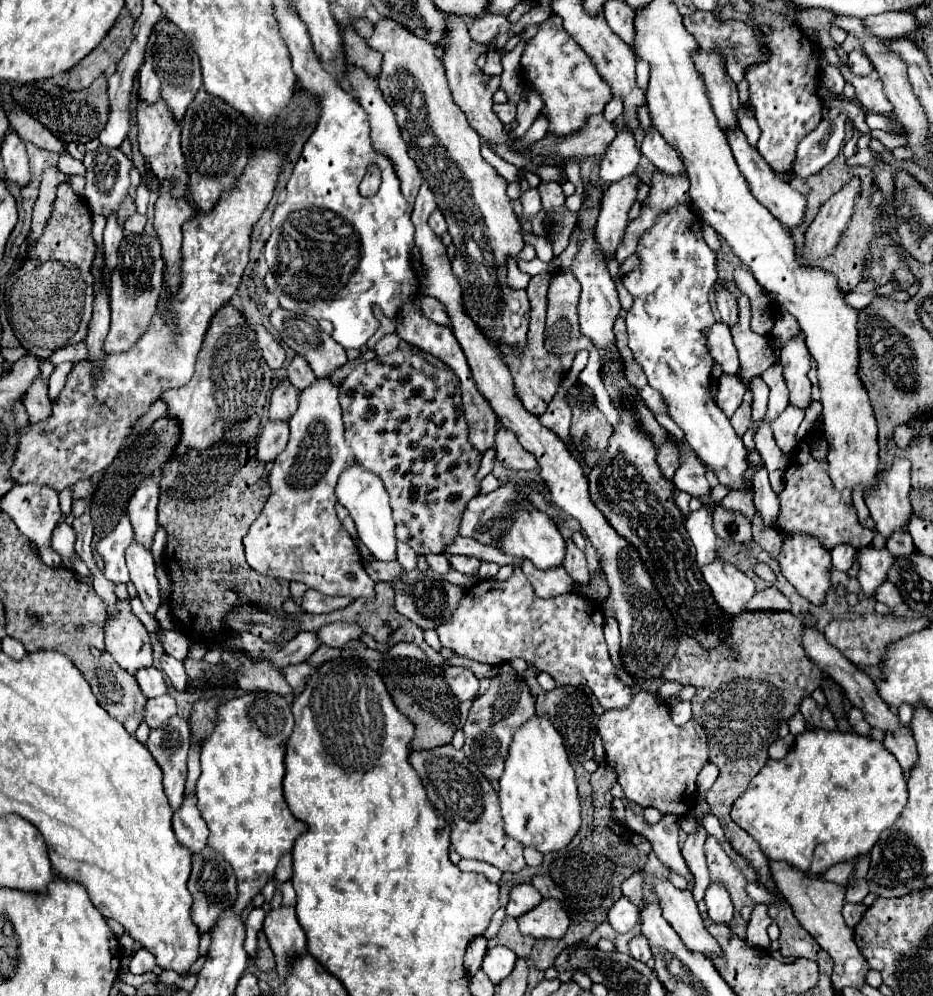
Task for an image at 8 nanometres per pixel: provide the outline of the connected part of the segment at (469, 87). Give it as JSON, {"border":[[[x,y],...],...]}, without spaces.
{"border":[[[445,15],[445,21],[447,21],[447,29],[449,29],[449,35],[445,37],[445,53],[441,57],[443,65],[445,65],[445,71],[447,71],[447,79],[449,79],[449,87],[451,87],[451,93],[453,93],[453,101],[461,107],[461,111],[467,115],[467,121],[469,125],[481,135],[481,139],[487,139],[491,143],[505,143],[505,145],[513,145],[515,139],[507,139],[509,135],[503,131],[503,125],[501,121],[497,121],[497,115],[493,113],[491,105],[491,97],[493,93],[499,89],[499,77],[491,77],[491,81],[487,85],[483,85],[483,71],[475,65],[477,57],[481,53],[488,52],[489,50],[495,50],[492,45],[479,45],[475,43],[469,33],[467,33],[467,23],[459,17],[453,17],[453,15]]]}

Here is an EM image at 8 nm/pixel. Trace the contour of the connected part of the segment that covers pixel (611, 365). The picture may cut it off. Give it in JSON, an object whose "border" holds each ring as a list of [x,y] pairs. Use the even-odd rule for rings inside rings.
{"border":[[[595,167],[589,175],[589,181],[583,181],[583,195],[581,195],[581,209],[579,209],[579,219],[577,219],[577,229],[581,233],[579,237],[579,249],[577,249],[577,255],[571,263],[571,271],[573,275],[577,277],[577,281],[581,283],[581,295],[579,295],[579,325],[581,325],[581,333],[585,333],[593,343],[595,347],[599,349],[599,353],[603,355],[603,371],[601,371],[601,377],[603,377],[603,383],[607,387],[607,391],[611,393],[611,399],[613,399],[613,405],[619,409],[619,403],[621,403],[621,397],[619,393],[627,391],[627,393],[633,393],[629,399],[633,403],[633,409],[637,409],[637,415],[639,415],[639,421],[641,425],[645,427],[645,431],[649,431],[649,435],[653,437],[655,445],[659,447],[661,441],[665,441],[665,437],[669,437],[669,433],[655,421],[653,413],[647,409],[647,405],[641,401],[641,397],[637,395],[637,389],[625,379],[623,373],[613,373],[613,369],[617,369],[617,347],[615,347],[615,335],[613,335],[613,323],[615,323],[615,317],[617,313],[621,311],[621,305],[619,305],[619,297],[617,297],[617,291],[615,291],[615,283],[611,279],[611,273],[605,265],[605,253],[599,249],[597,245],[597,239],[595,239],[595,225],[597,225],[597,217],[599,217],[599,207],[585,207],[585,199],[587,199],[587,189],[589,185],[593,187],[599,187],[599,169]]]}

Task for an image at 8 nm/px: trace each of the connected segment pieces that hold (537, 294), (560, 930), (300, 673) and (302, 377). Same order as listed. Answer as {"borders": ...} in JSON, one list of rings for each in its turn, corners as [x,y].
{"borders":[[[[553,271],[547,273],[539,273],[535,277],[531,277],[529,287],[527,287],[527,295],[531,301],[531,319],[529,319],[529,333],[527,333],[527,343],[525,349],[515,351],[513,347],[509,347],[507,343],[499,343],[501,353],[505,353],[505,361],[509,365],[511,377],[513,377],[513,385],[515,385],[515,395],[519,397],[519,401],[523,403],[523,407],[533,413],[533,415],[543,415],[547,411],[547,405],[551,403],[553,395],[559,389],[561,379],[565,377],[565,373],[569,371],[575,355],[553,355],[545,349],[543,345],[543,327],[545,327],[545,311],[547,311],[547,289],[551,283]]],[[[543,899],[537,907],[517,919],[519,931],[531,937],[563,937],[569,927],[569,915],[557,899]]],[[[311,663],[289,665],[289,667],[285,667],[285,669],[283,669],[283,675],[285,675],[285,679],[287,679],[287,683],[289,683],[291,687],[297,687],[297,685],[301,683],[301,679],[309,677],[315,669],[317,669],[317,667],[315,667],[315,665],[311,665]]],[[[295,355],[293,361],[289,363],[287,377],[289,377],[289,381],[293,381],[293,385],[297,389],[303,389],[305,385],[311,385],[315,381],[315,373],[307,365],[307,361],[303,357],[299,357],[299,355]]]]}

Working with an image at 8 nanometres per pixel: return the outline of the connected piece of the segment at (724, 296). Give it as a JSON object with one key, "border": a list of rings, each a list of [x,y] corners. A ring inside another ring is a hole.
{"border":[[[721,287],[717,291],[717,309],[721,313],[723,323],[727,323],[729,327],[737,323],[737,301],[735,301],[735,295],[727,287]]]}

